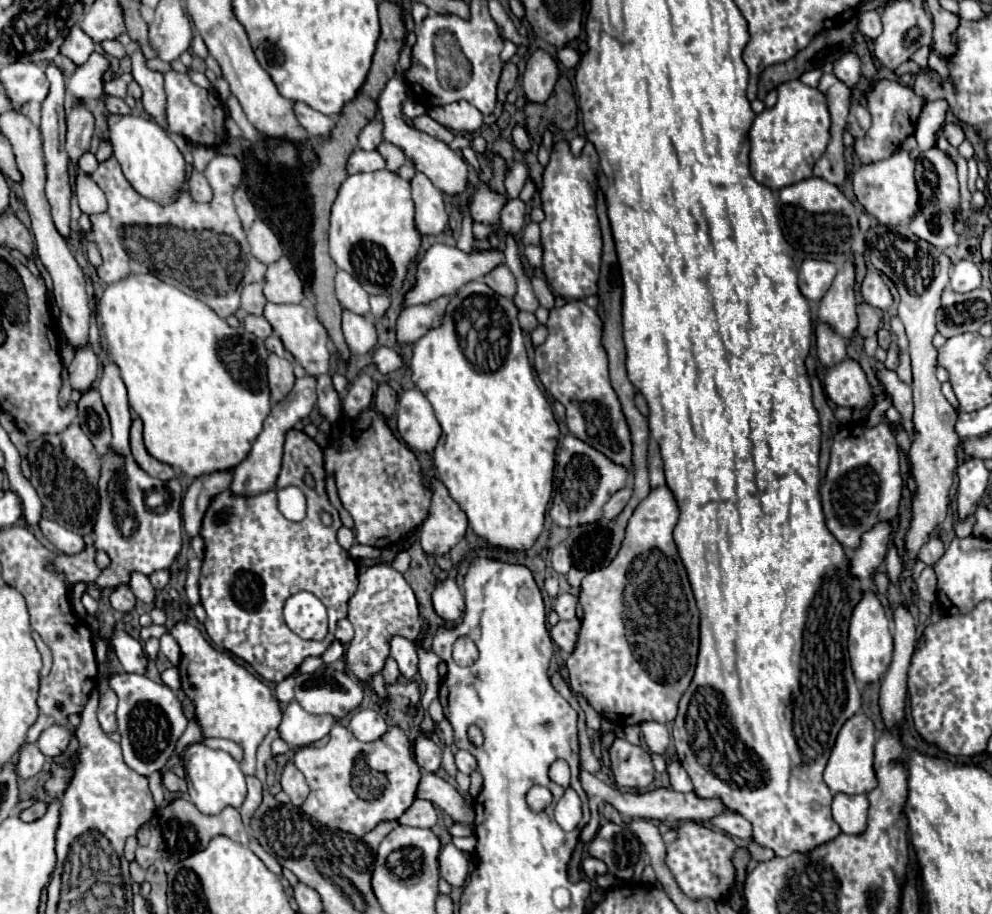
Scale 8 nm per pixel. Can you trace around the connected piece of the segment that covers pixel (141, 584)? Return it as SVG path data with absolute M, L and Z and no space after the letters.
M133 573L131 581L129 581L129 589L143 603L153 603L155 601L155 589L153 589L151 581L145 575L141 575L141 573Z

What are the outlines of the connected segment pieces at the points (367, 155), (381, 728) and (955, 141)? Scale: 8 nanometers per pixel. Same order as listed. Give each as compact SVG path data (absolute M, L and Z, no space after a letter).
M355 149L347 163L347 173L361 173L361 171L379 171L385 169L385 159L379 155L379 151L363 151Z
M365 709L365 711L353 713L353 717L349 721L349 729L353 731L353 735L359 741L371 743L371 741L377 741L381 735L385 735L387 723L379 713L375 713L371 709Z
M949 123L943 127L943 133L947 137L947 141L953 145L953 147L959 147L963 141L965 141L965 133L961 129L959 123Z

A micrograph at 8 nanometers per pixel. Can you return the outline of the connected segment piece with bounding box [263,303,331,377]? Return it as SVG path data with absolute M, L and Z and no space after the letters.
M265 305L265 319L271 323L273 331L281 337L285 349L295 357L295 361L305 369L307 375L319 377L329 371L329 349L327 349L327 331L323 325L319 325L319 319L315 317L315 309L305 305Z

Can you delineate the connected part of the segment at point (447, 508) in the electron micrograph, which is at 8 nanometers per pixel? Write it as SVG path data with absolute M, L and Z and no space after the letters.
M437 477L431 479L431 491L433 499L429 515L419 527L419 537L425 553L431 559L437 559L449 553L449 549L463 539L467 531L467 517L459 505L455 505L445 485Z

